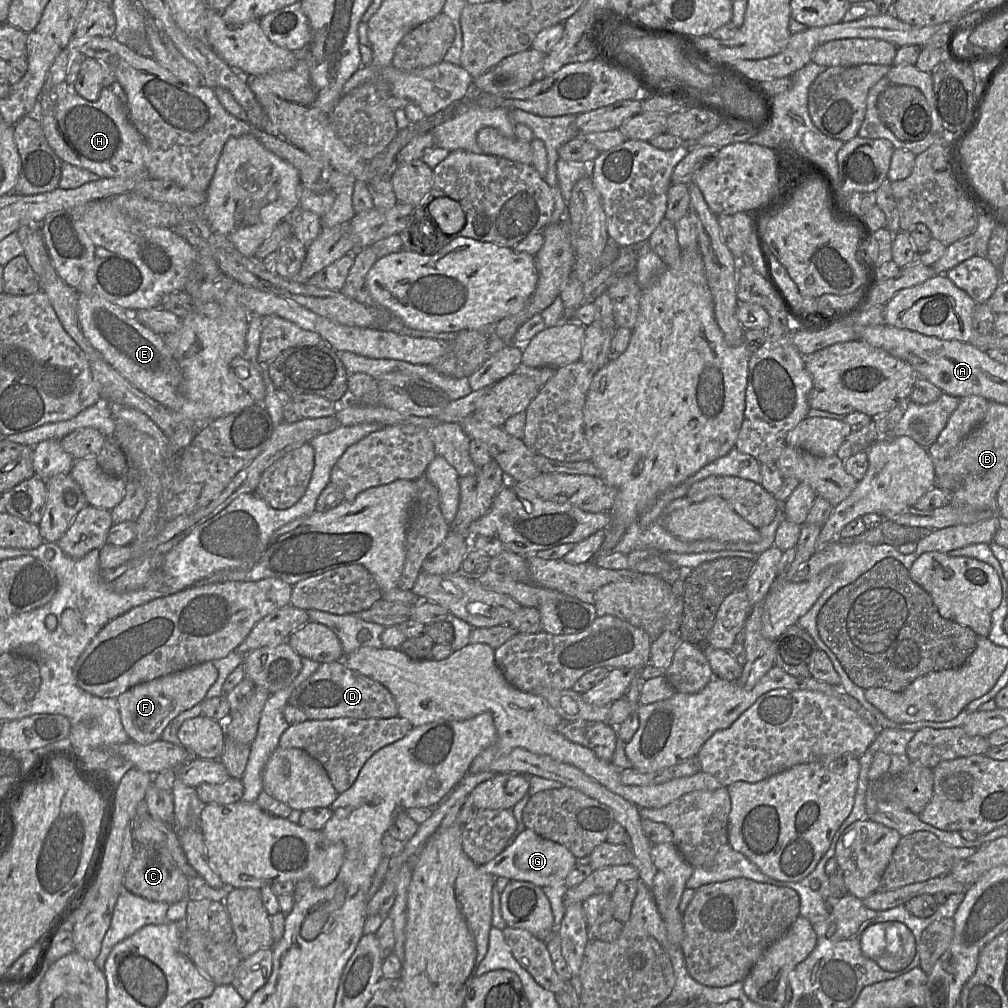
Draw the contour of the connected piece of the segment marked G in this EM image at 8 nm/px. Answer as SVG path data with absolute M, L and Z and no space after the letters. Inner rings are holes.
M524 829L504 851L486 864L478 865L484 873L510 881L526 881L539 887L565 883L576 864L576 857L564 846L543 839L529 829Z

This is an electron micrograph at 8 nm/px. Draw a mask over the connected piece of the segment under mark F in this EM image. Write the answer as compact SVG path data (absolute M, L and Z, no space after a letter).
M211 661L135 685L117 697L122 725L131 741L147 745L161 739L165 727L181 712L201 703L218 670Z

